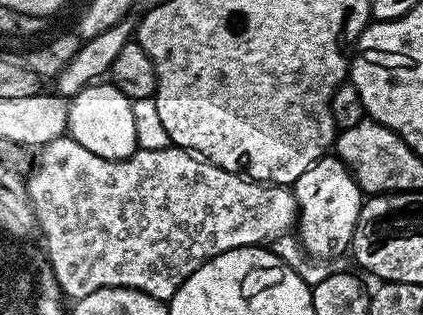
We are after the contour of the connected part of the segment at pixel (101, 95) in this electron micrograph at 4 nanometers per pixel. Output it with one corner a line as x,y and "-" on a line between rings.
99,80
86,86
77,96
69,99
68,124
66,129
69,137
76,140
83,148
88,148
96,156
104,156
104,160
124,160
138,151
136,140
136,124
132,120
132,99
124,96
120,88
116,88
109,80

